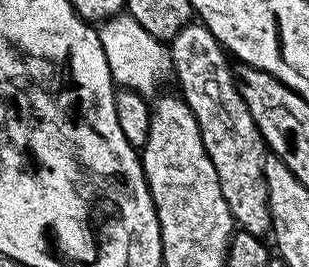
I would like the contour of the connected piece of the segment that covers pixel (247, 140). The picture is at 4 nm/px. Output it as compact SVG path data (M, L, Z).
M190 23L178 31L178 35L170 42L172 55L172 73L174 81L180 84L179 96L190 107L194 119L198 119L198 131L202 135L202 143L206 147L206 155L210 155L210 163L214 163L214 171L218 171L218 184L222 186L222 196L226 198L226 207L230 207L232 220L245 233L253 233L263 238L264 232L273 228L270 215L270 203L266 191L266 175L264 174L264 158L266 146L246 103L242 103L242 95L238 95L236 74L226 50L220 40L202 23Z

